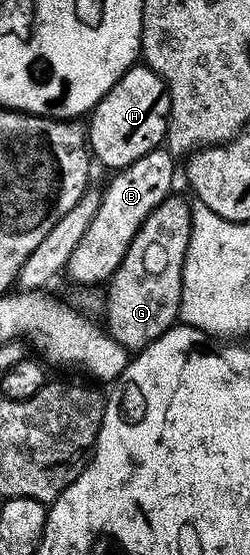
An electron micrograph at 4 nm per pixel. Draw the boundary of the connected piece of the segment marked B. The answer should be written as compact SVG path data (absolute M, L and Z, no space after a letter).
M156 149L145 153L137 161L127 167L116 170L115 175L107 183L107 188L102 188L97 217L89 221L89 229L77 241L77 249L73 249L73 257L69 257L65 268L68 275L75 283L84 283L84 288L91 289L100 283L106 284L111 274L121 265L133 237L137 237L137 229L157 205L161 205L172 194L171 186L175 183L175 163L170 151Z

